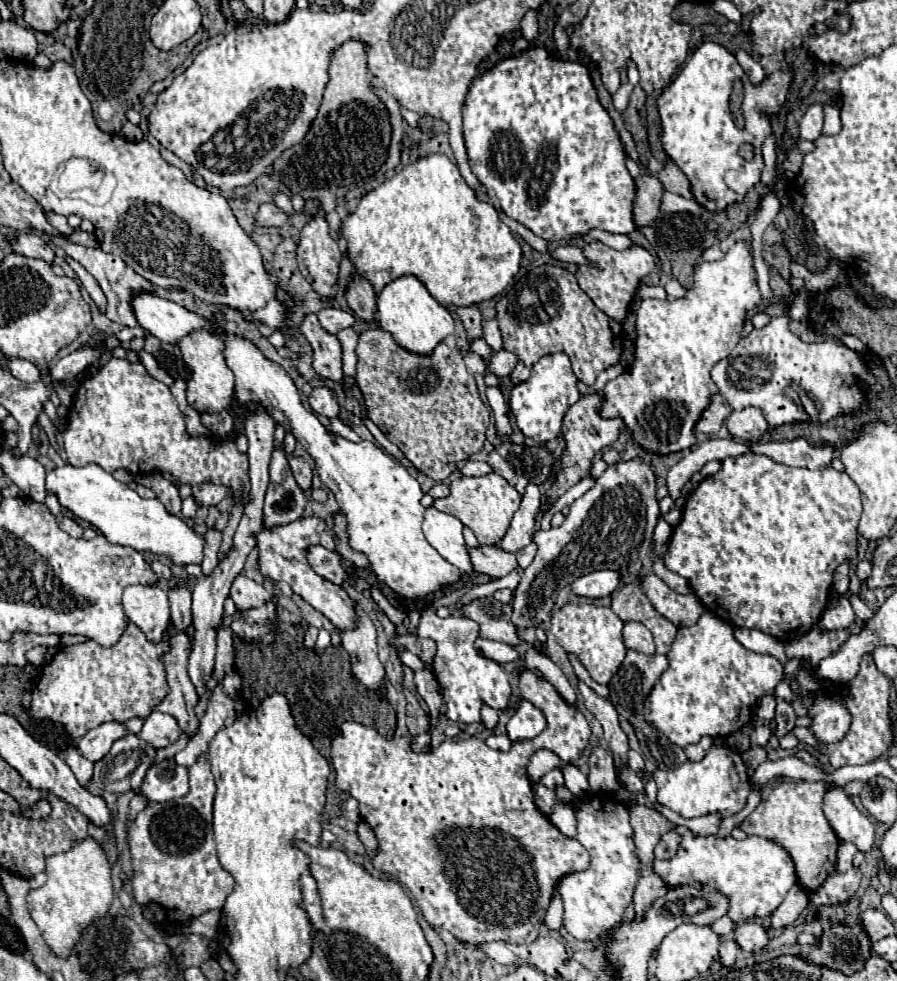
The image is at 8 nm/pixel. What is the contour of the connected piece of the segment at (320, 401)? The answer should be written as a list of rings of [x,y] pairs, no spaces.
[[[327,386],[313,388],[313,392],[309,396],[309,406],[313,408],[313,412],[317,412],[321,416],[327,416],[327,418],[337,418],[339,410],[341,410],[335,392]]]

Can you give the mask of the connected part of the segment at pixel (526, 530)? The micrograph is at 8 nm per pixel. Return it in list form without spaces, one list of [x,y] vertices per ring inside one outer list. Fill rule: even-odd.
[[[529,484],[525,494],[523,494],[521,508],[515,512],[513,522],[511,522],[505,538],[499,544],[501,550],[507,550],[509,554],[515,554],[521,548],[525,548],[529,542],[532,542],[539,508],[541,508],[539,488],[535,484]]]

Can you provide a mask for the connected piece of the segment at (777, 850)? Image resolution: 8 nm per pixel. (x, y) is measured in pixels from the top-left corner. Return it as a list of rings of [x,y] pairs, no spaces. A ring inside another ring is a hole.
[[[685,832],[685,840],[671,860],[653,860],[653,870],[667,886],[695,886],[731,896],[729,918],[739,924],[755,916],[771,916],[797,882],[793,858],[783,846],[761,836],[735,840],[733,836],[699,836]]]

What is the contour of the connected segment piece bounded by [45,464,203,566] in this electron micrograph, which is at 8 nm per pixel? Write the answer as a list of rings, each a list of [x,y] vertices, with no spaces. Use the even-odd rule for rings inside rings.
[[[65,464],[61,468],[53,468],[47,472],[45,488],[55,494],[59,504],[75,518],[89,522],[93,528],[103,532],[111,544],[131,546],[139,552],[151,552],[155,556],[167,556],[179,566],[191,562],[201,564],[203,560],[203,538],[197,536],[185,520],[171,516],[159,500],[141,498],[127,484],[117,482],[99,464],[87,464],[81,468]]]

